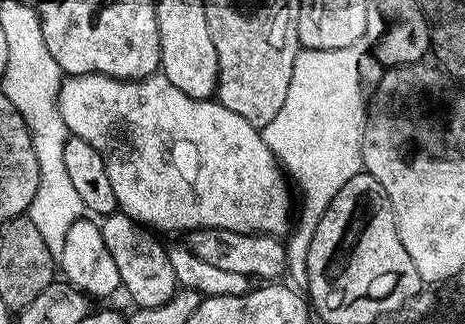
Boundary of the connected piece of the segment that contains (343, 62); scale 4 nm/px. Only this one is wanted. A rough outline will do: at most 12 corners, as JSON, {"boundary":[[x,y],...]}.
{"boundary":[[366,43],[303,48],[265,146],[299,204],[286,237],[309,282],[321,214],[364,171],[384,67]]}

